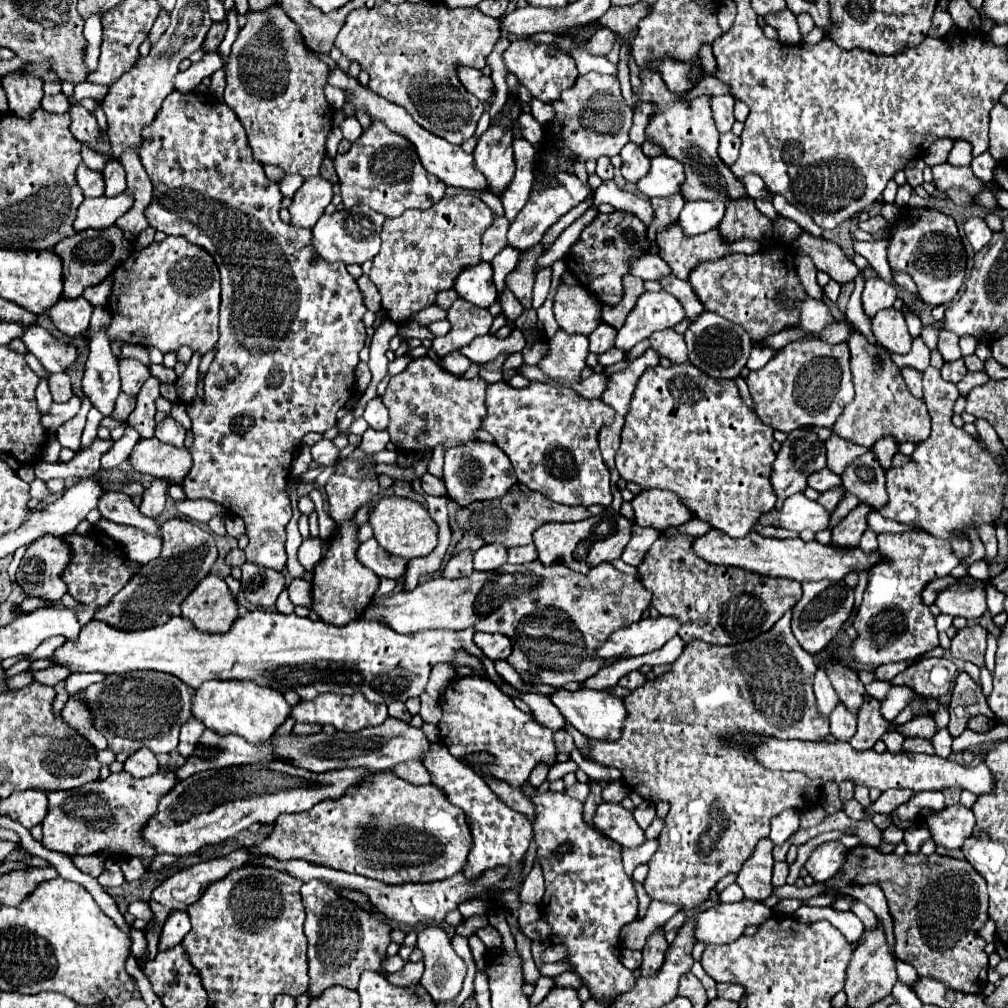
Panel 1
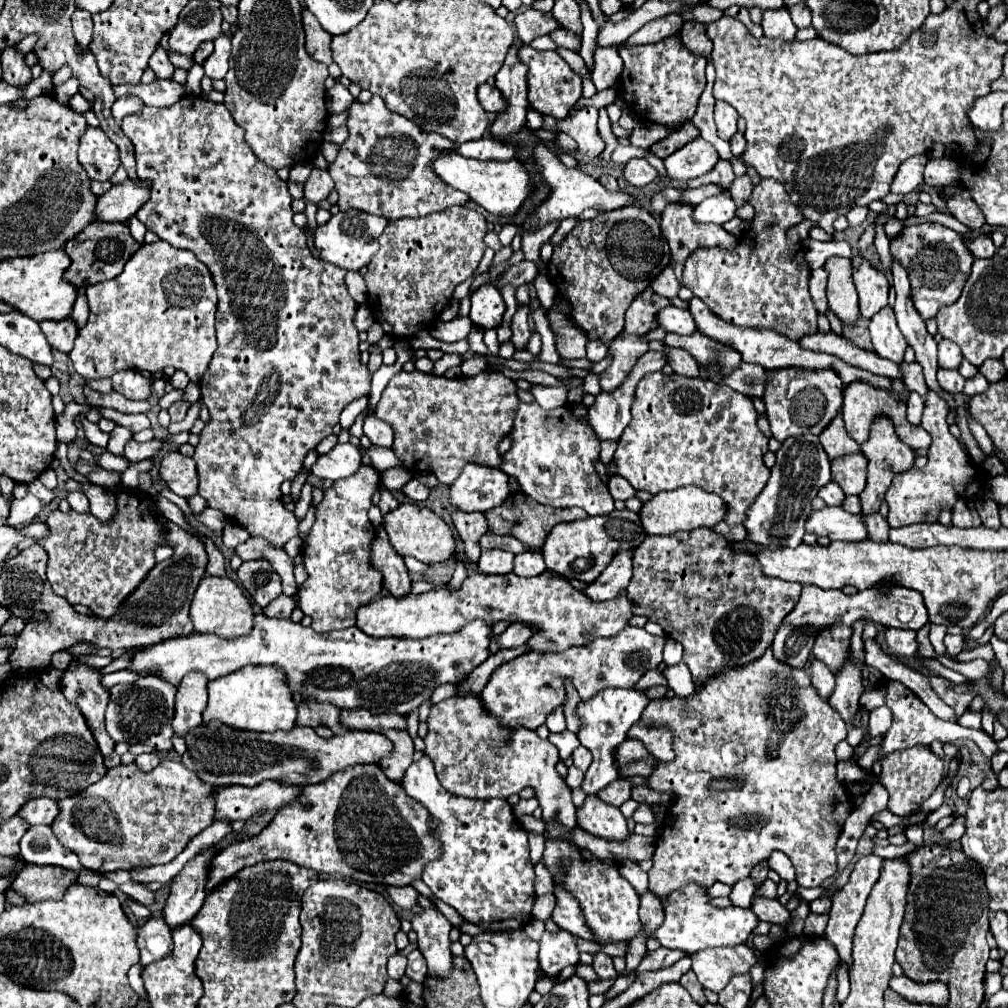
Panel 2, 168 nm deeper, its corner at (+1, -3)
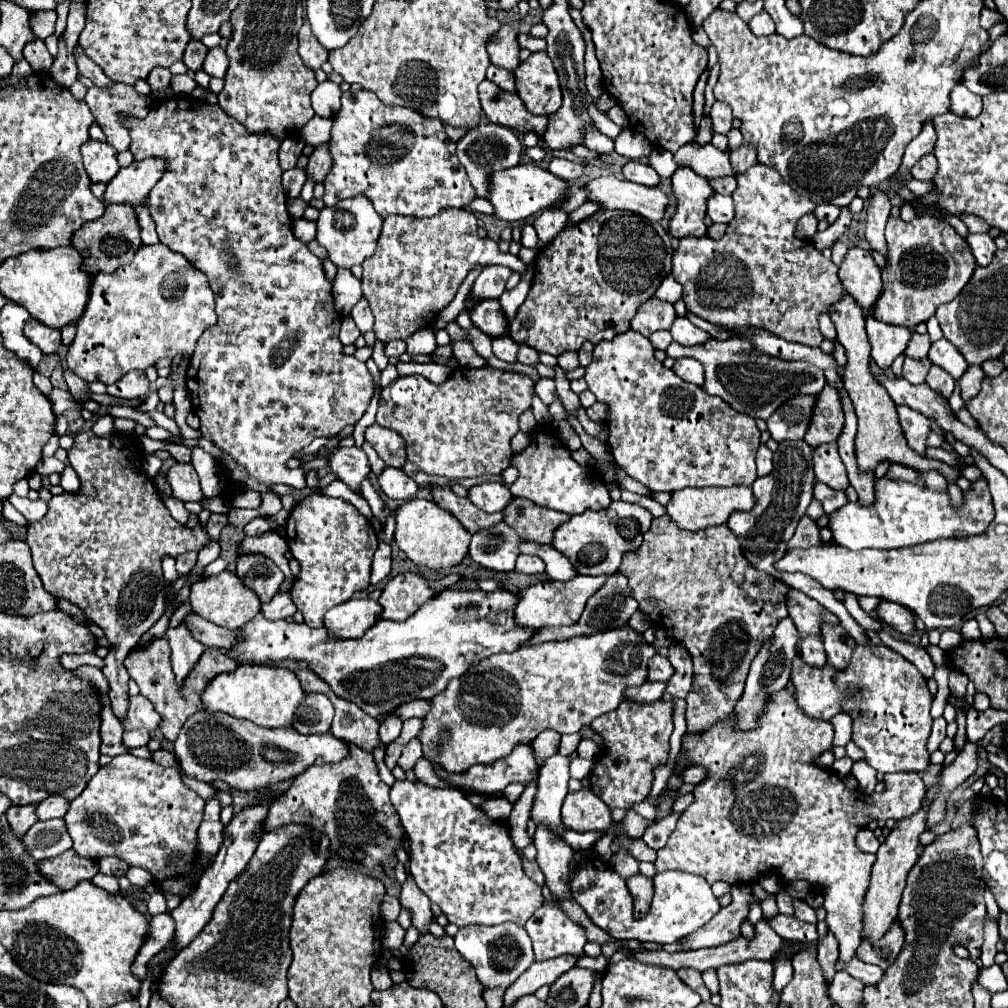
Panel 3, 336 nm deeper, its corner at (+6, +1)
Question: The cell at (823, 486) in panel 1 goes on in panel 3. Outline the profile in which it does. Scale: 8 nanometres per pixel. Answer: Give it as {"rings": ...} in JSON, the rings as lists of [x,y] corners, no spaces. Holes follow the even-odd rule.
{"rings":[[[816,483],[814,485],[814,497],[824,505],[826,513],[834,513],[844,503],[848,503],[848,497],[846,497],[844,491],[834,491],[834,489],[830,489],[824,483]]]}

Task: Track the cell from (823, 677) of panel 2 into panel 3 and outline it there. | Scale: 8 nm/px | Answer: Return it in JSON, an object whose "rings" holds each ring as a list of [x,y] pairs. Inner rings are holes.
{"rings":[[[804,637],[800,639],[800,655],[802,659],[812,665],[812,667],[822,667],[826,663],[826,657],[824,657],[824,645],[822,645],[822,639],[820,637]]]}

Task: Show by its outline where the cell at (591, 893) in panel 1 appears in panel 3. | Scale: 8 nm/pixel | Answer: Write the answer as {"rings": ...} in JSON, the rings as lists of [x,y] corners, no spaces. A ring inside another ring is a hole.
{"rings":[[[592,857],[588,865],[582,871],[578,871],[574,881],[570,883],[570,889],[574,893],[576,903],[586,911],[592,923],[604,929],[610,937],[618,941],[636,939],[642,943],[656,941],[661,945],[676,943],[688,933],[706,925],[720,911],[720,903],[714,897],[704,877],[684,873],[684,871],[664,871],[654,876],[653,885],[652,903],[646,915],[642,915],[642,919],[634,917],[632,895],[626,887],[626,881],[610,865],[606,865],[600,859]]]}

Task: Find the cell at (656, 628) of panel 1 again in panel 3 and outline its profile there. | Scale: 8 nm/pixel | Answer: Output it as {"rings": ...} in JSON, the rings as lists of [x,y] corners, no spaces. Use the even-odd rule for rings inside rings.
{"rings":[[[624,625],[588,637],[580,635],[564,641],[528,645],[516,653],[492,655],[472,665],[464,677],[456,677],[456,681],[448,683],[444,693],[430,699],[430,711],[422,717],[422,731],[418,733],[422,757],[432,765],[440,765],[446,773],[466,773],[472,765],[488,765],[508,757],[516,745],[530,745],[544,729],[578,733],[596,717],[616,709],[624,701],[624,689],[646,681],[648,661],[654,653],[654,647],[644,641],[642,633]],[[442,731],[448,735],[442,737]]]}

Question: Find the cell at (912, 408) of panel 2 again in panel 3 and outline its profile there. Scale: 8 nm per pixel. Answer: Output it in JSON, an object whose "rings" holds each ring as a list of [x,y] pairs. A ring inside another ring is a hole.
{"rings":[[[898,407],[898,417],[900,417],[900,425],[902,425],[902,431],[904,431],[908,445],[916,453],[924,455],[926,439],[932,431],[930,421],[922,413],[916,413],[914,409],[908,409],[908,407]]]}

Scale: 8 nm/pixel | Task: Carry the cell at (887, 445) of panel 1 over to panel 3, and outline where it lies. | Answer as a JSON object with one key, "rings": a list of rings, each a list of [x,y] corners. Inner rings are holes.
{"rings":[[[846,293],[844,299],[834,305],[830,319],[836,325],[836,333],[838,333],[836,341],[846,349],[846,357],[848,357],[842,381],[844,381],[848,397],[854,403],[854,411],[858,417],[858,433],[856,433],[858,467],[864,471],[874,471],[880,461],[894,461],[894,463],[902,463],[906,467],[914,467],[918,471],[936,469],[948,481],[956,483],[956,477],[960,475],[958,469],[954,469],[954,467],[950,467],[938,459],[920,457],[918,453],[912,453],[912,449],[908,449],[908,443],[904,441],[904,433],[902,433],[900,423],[898,423],[896,403],[888,395],[888,391],[870,373],[870,341],[868,341],[868,335],[864,329],[866,321],[864,321],[864,311],[860,309],[860,305],[856,305],[856,301]]]}

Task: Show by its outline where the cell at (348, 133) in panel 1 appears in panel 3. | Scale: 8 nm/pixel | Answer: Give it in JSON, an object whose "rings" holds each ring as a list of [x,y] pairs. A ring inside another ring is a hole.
{"rings":[[[314,115],[312,121],[308,121],[304,129],[300,129],[300,133],[308,145],[322,145],[330,141],[330,129],[332,129],[332,119]]]}

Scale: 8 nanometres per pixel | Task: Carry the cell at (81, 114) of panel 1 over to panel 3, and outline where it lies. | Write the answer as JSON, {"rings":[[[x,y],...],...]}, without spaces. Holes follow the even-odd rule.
{"rings":[[[90,139],[82,145],[82,159],[92,183],[110,183],[120,169],[116,161],[116,151],[108,143]]]}

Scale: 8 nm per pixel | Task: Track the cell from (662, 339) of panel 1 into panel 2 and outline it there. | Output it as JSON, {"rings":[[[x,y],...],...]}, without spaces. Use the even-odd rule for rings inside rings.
{"rings":[[[665,345],[663,353],[667,357],[667,363],[673,367],[673,371],[677,375],[683,375],[683,377],[697,377],[697,375],[701,375],[699,365],[697,365],[697,361],[693,359],[693,355],[689,351]]]}

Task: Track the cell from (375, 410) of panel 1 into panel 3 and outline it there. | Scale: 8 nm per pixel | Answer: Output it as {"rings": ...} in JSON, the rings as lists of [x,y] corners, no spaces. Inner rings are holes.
{"rings":[[[370,425],[366,429],[366,439],[372,443],[376,453],[386,465],[392,465],[396,469],[402,469],[406,463],[406,445],[404,439],[400,439],[394,431],[388,431],[380,425]]]}

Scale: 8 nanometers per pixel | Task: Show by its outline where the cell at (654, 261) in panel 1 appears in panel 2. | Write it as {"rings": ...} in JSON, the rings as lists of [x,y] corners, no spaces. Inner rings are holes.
{"rings":[[[671,267],[663,269],[663,271],[653,279],[653,287],[651,287],[651,289],[653,289],[655,293],[659,293],[659,295],[663,295],[663,297],[667,297],[667,299],[675,297],[675,295],[677,295],[677,291],[679,291],[679,281],[675,279],[673,269],[671,269]]]}

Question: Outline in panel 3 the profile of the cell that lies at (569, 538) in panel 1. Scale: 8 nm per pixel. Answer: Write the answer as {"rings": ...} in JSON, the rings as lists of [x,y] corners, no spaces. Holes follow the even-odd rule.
{"rings":[[[616,501],[602,511],[584,511],[582,515],[570,517],[568,523],[560,525],[554,533],[554,547],[564,553],[580,575],[614,575],[620,567],[622,555],[638,549],[642,535],[652,523],[652,513],[640,505]]]}

